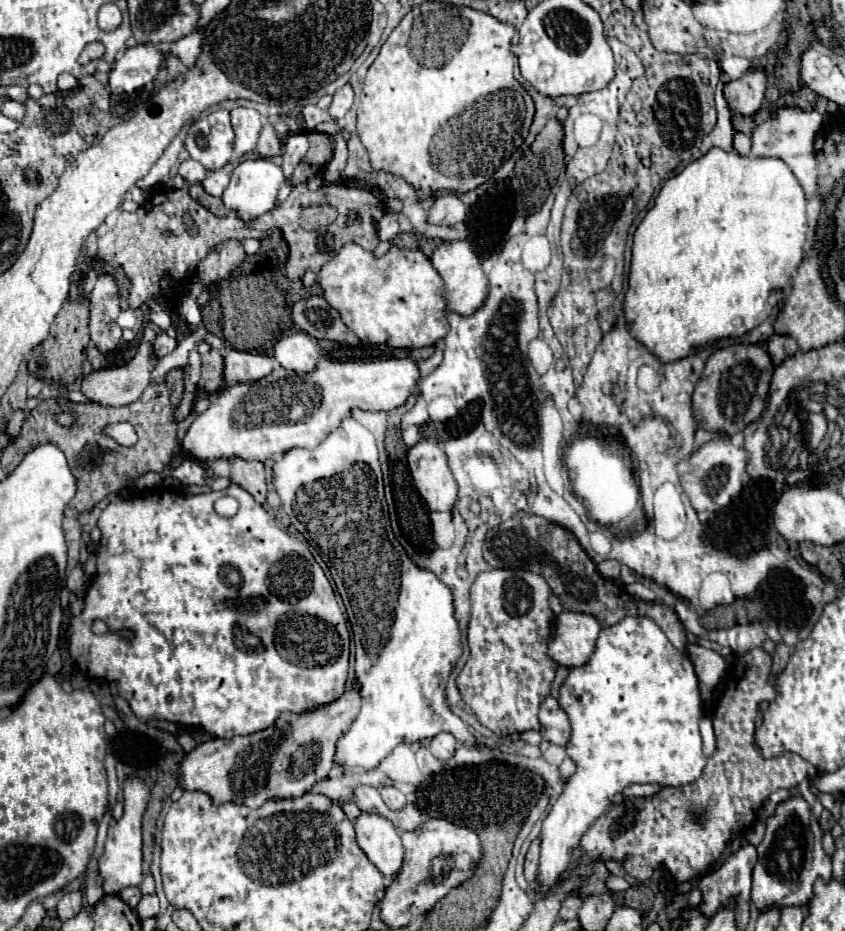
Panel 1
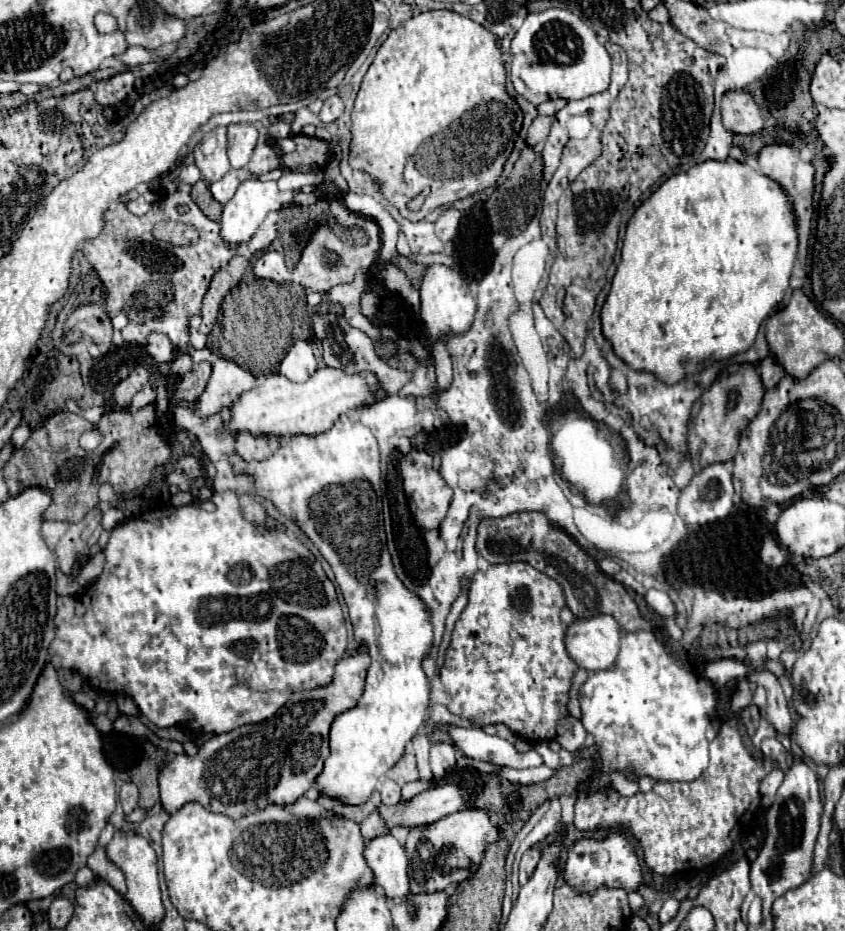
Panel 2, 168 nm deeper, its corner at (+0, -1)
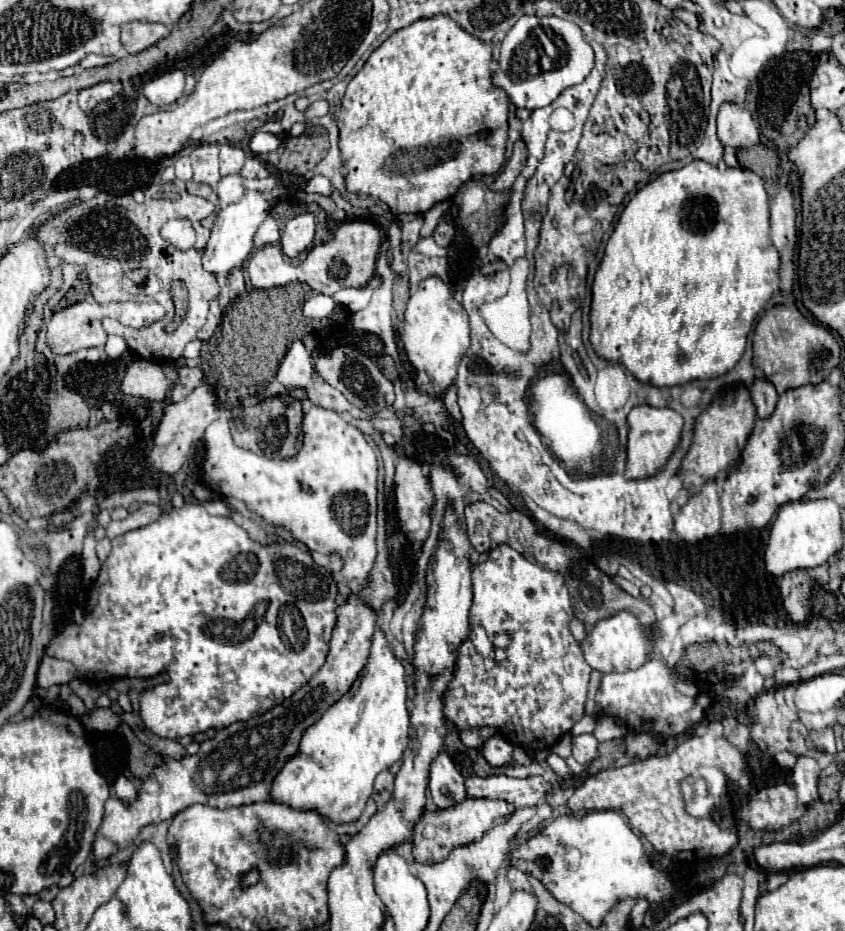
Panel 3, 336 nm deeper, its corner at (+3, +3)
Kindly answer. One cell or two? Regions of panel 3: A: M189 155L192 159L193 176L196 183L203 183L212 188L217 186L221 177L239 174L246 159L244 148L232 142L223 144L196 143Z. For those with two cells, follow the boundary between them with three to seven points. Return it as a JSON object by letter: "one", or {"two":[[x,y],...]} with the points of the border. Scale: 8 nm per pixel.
{"A":{"two":[[219,144],[218,172],[221,176]]}}

